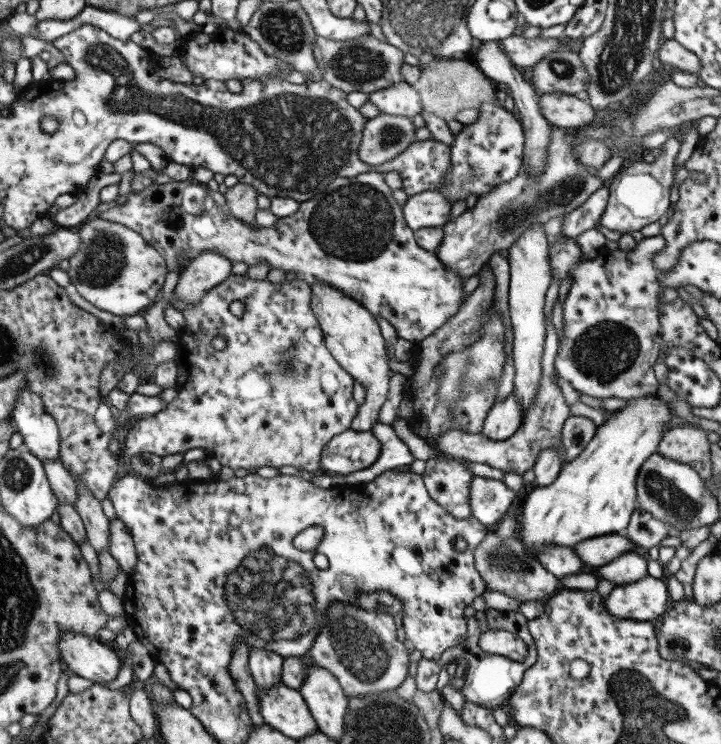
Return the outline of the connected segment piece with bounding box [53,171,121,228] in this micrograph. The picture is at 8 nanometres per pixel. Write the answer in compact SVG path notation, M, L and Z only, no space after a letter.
M98 172L93 178L89 178L87 186L75 196L72 204L60 208L54 216L54 224L58 227L75 228L83 223L91 214L92 210L99 204L99 191L103 186L119 183L121 173L112 172L104 174Z

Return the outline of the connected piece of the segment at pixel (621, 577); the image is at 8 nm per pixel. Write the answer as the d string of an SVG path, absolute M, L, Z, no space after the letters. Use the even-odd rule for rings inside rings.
M635 551L623 552L603 566L597 567L599 580L606 579L615 585L629 584L647 575L646 562Z

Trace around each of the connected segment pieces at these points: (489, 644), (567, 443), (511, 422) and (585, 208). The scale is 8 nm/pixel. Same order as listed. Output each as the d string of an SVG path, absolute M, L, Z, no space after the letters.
M503 629L485 631L477 639L477 646L485 652L517 662L527 656L527 647L521 638Z
M569 416L565 420L561 430L561 441L565 450L563 465L575 460L575 456L585 448L585 443L593 438L595 428L593 422L583 416Z
M513 393L503 400L491 406L483 422L480 434L489 440L507 440L519 427L519 404L513 398Z
M601 186L595 190L583 204L564 215L560 234L573 238L577 235L577 232L582 233L593 229L598 224L603 210L605 210L607 199L607 188Z

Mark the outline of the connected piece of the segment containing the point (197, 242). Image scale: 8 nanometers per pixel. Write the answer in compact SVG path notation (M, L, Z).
M371 171L349 179L334 178L315 197L301 202L293 214L277 219L271 227L239 220L228 211L224 196L209 190L213 206L199 215L188 214L181 209L181 194L188 184L195 183L190 176L164 185L152 182L137 194L129 192L125 202L104 210L100 217L138 232L145 242L163 256L167 270L179 272L179 263L188 264L201 251L215 251L218 255L227 257L232 264L245 262L248 267L265 261L269 264L269 270L281 268L285 273L291 271L295 274L295 279L304 280L309 286L323 282L339 289L343 295L351 297L366 308L374 318L376 315L385 318L393 326L398 338L420 342L443 326L459 310L463 290L453 271L438 261L434 253L417 246L412 230L403 218L402 208L392 198L385 178L388 176Z

